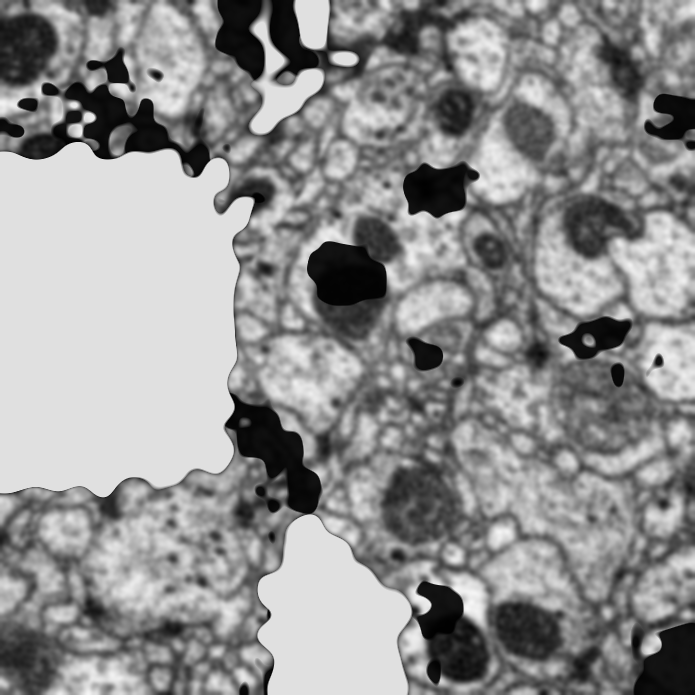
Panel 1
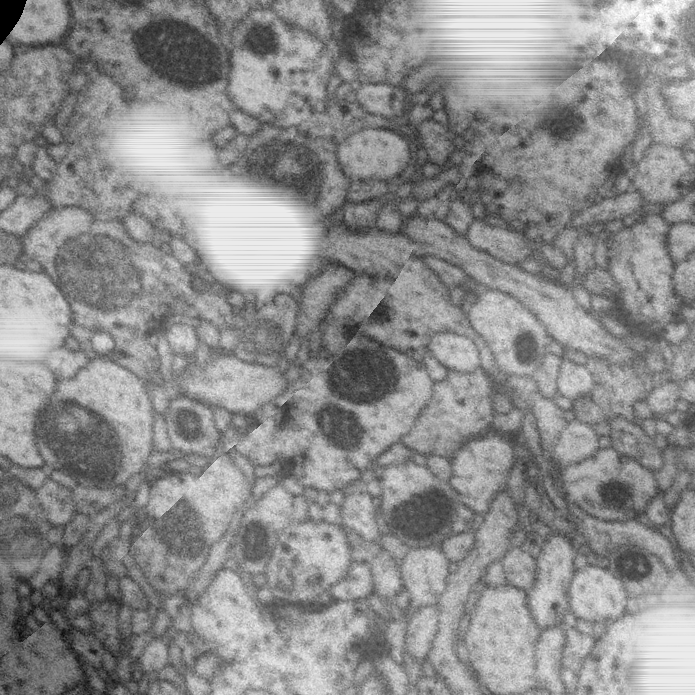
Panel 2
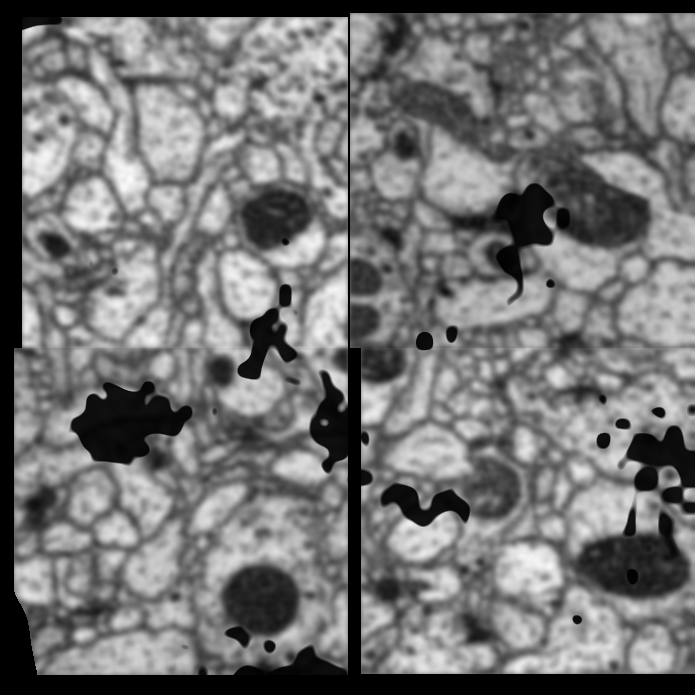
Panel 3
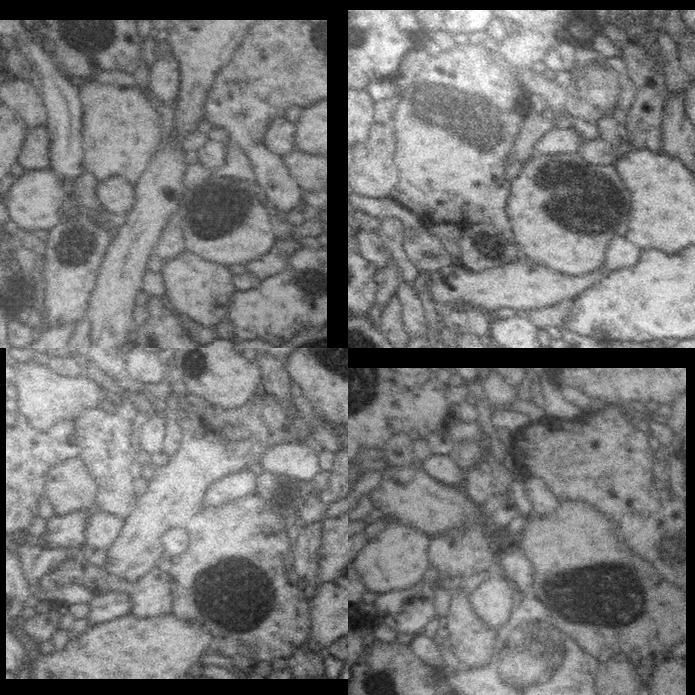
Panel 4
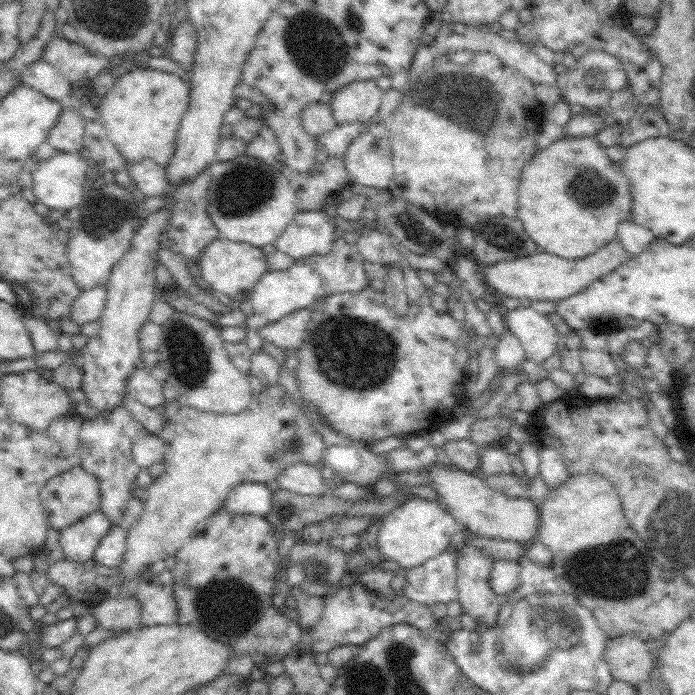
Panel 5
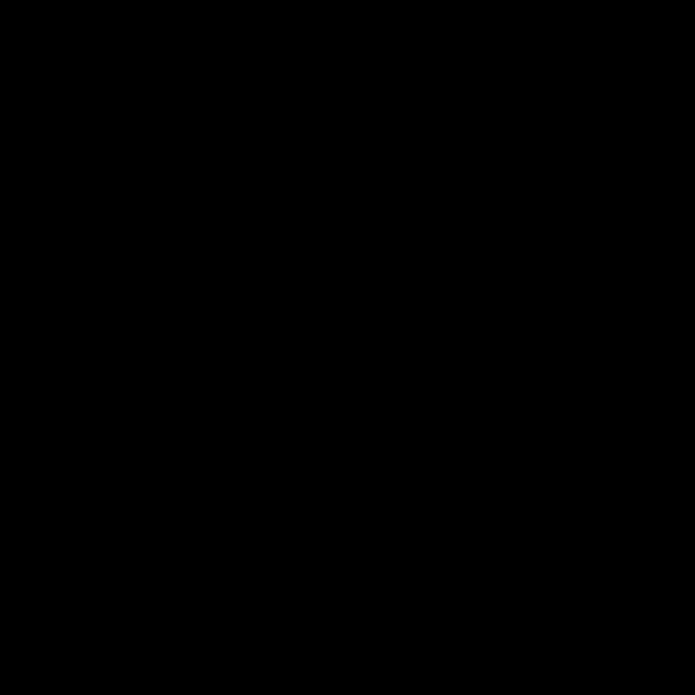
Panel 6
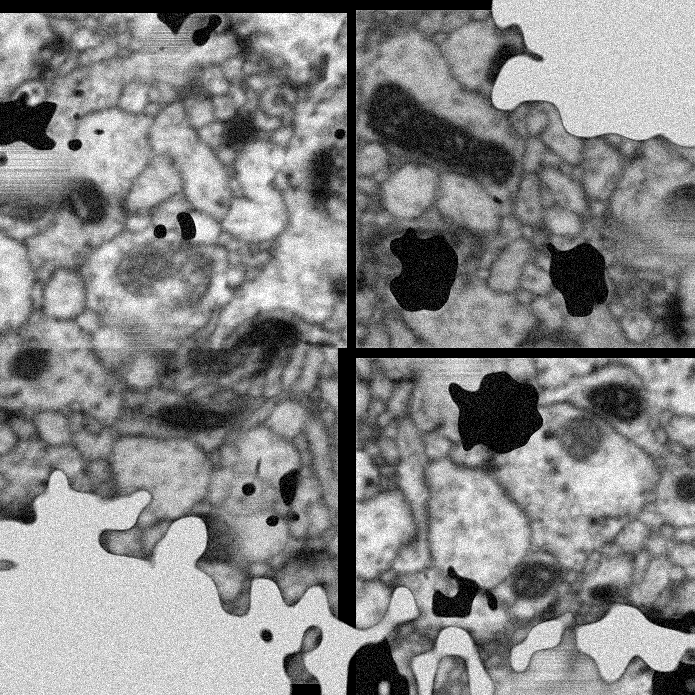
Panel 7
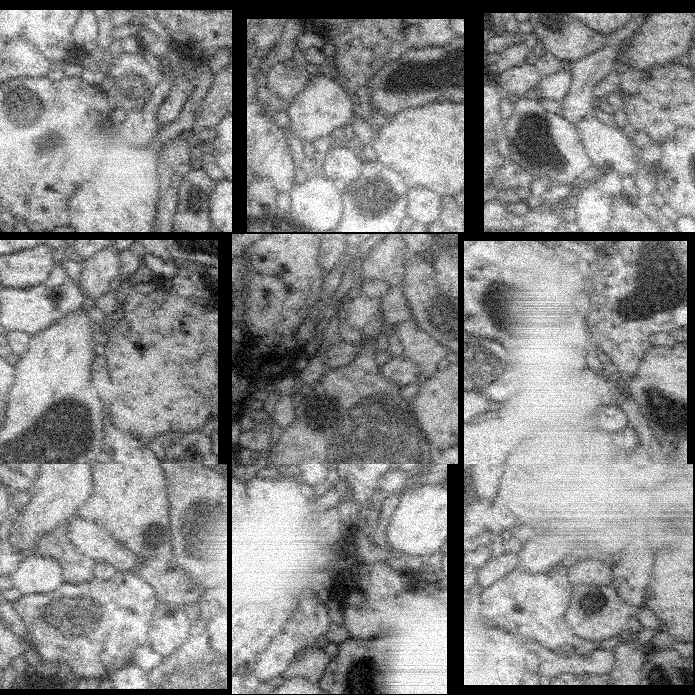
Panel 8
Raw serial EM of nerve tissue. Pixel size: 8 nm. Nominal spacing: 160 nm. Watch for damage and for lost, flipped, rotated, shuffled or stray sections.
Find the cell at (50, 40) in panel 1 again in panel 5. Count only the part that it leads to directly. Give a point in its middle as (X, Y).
(23, 120)

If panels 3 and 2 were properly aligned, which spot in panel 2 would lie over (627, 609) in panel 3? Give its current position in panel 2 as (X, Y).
(193, 17)

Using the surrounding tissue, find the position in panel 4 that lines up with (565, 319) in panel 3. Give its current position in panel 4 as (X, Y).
(542, 310)

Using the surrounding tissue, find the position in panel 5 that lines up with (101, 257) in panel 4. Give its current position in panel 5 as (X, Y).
(122, 238)

